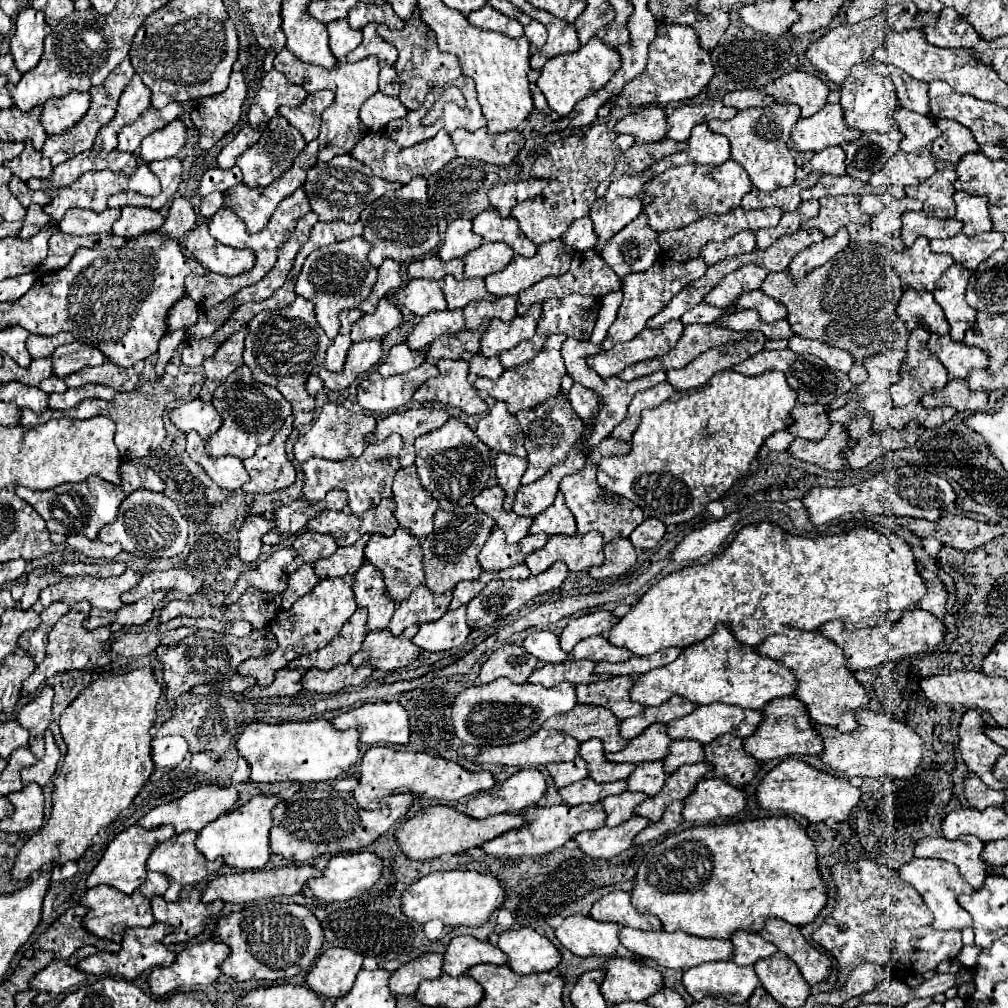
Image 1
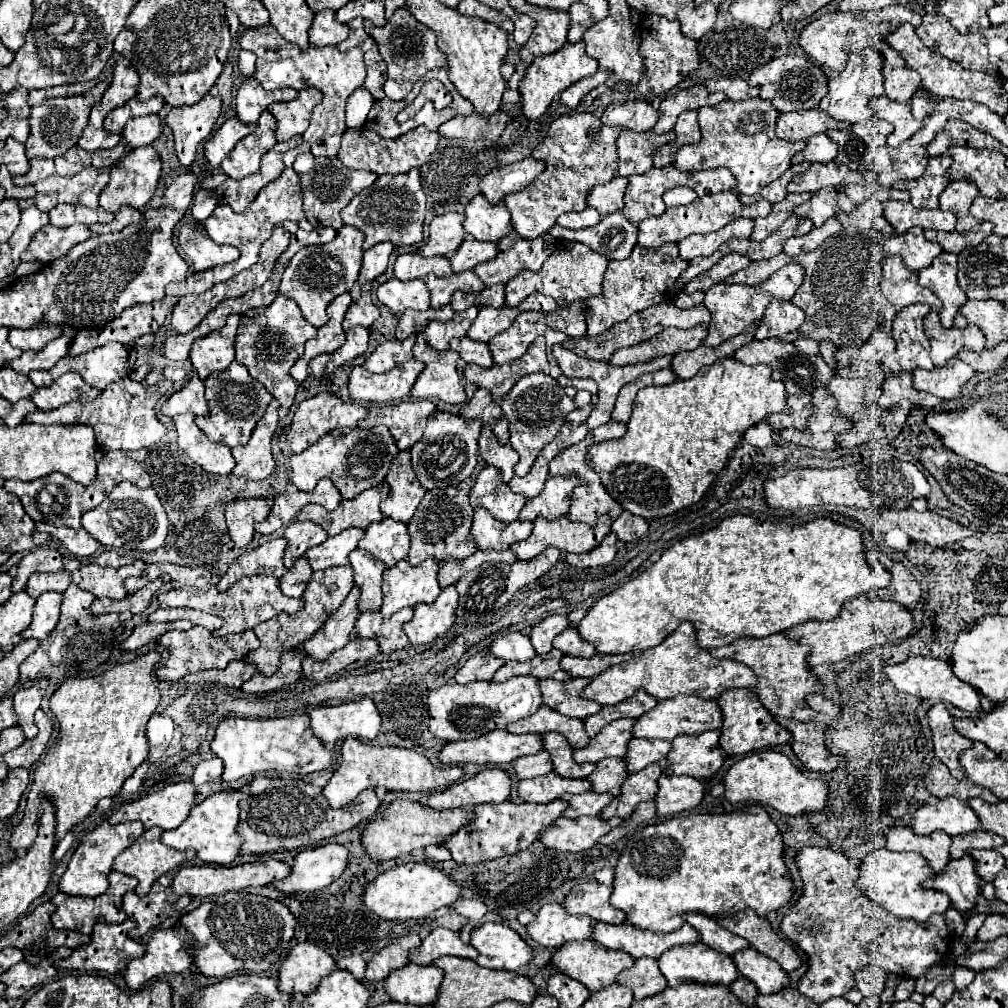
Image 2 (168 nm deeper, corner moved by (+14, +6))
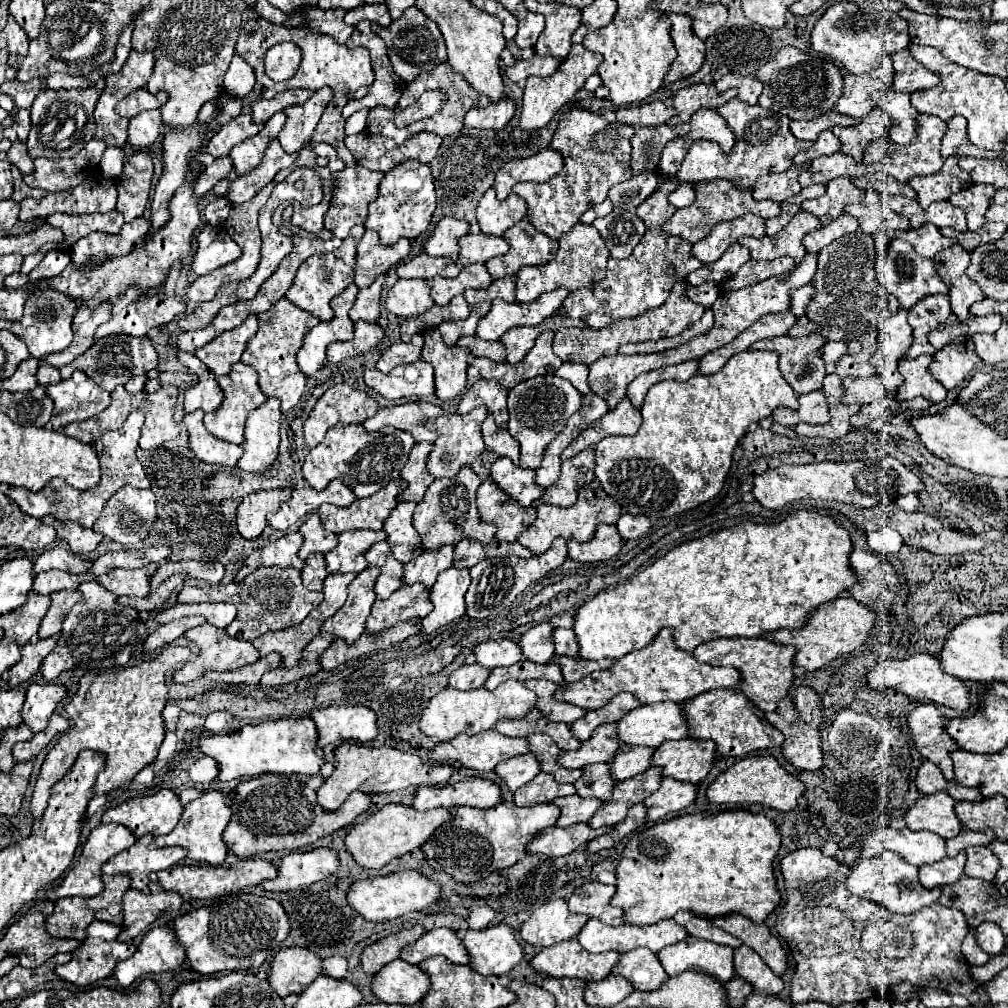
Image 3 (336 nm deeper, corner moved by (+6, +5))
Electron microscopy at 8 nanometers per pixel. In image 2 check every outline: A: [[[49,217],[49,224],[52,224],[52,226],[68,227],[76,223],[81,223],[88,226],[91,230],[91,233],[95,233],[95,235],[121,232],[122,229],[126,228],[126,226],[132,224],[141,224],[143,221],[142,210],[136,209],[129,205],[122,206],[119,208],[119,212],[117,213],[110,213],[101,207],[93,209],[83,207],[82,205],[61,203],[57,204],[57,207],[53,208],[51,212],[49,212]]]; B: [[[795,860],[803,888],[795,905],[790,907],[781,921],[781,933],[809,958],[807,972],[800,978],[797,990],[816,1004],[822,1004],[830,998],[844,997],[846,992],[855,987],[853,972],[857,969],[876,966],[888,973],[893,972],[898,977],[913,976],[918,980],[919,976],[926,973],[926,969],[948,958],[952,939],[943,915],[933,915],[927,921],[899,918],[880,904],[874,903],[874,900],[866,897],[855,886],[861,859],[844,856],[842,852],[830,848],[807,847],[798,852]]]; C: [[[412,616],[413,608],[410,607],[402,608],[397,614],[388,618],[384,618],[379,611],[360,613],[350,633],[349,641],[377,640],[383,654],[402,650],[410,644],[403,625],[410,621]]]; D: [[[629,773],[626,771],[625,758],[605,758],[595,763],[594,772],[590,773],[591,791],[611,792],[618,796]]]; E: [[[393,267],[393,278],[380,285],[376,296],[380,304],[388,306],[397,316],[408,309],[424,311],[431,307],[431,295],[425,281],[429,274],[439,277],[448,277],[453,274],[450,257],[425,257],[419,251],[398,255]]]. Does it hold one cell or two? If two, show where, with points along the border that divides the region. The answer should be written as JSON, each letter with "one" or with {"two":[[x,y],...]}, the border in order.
{"A":{"two":[[115,213],[108,222],[95,222],[88,226]]},"B":"one","C":"one","D":"one","E":{"two":[[393,277],[395,276],[399,280],[414,279],[416,277],[424,279]]}}

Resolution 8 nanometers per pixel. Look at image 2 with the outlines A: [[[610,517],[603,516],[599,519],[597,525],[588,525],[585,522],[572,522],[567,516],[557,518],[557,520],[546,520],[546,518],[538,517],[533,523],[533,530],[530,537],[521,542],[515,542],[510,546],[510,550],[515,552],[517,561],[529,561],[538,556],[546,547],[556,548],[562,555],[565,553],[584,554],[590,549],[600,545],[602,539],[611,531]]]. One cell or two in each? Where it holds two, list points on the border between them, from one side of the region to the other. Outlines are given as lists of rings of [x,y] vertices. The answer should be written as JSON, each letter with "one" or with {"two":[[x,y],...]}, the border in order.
{"A":"one"}

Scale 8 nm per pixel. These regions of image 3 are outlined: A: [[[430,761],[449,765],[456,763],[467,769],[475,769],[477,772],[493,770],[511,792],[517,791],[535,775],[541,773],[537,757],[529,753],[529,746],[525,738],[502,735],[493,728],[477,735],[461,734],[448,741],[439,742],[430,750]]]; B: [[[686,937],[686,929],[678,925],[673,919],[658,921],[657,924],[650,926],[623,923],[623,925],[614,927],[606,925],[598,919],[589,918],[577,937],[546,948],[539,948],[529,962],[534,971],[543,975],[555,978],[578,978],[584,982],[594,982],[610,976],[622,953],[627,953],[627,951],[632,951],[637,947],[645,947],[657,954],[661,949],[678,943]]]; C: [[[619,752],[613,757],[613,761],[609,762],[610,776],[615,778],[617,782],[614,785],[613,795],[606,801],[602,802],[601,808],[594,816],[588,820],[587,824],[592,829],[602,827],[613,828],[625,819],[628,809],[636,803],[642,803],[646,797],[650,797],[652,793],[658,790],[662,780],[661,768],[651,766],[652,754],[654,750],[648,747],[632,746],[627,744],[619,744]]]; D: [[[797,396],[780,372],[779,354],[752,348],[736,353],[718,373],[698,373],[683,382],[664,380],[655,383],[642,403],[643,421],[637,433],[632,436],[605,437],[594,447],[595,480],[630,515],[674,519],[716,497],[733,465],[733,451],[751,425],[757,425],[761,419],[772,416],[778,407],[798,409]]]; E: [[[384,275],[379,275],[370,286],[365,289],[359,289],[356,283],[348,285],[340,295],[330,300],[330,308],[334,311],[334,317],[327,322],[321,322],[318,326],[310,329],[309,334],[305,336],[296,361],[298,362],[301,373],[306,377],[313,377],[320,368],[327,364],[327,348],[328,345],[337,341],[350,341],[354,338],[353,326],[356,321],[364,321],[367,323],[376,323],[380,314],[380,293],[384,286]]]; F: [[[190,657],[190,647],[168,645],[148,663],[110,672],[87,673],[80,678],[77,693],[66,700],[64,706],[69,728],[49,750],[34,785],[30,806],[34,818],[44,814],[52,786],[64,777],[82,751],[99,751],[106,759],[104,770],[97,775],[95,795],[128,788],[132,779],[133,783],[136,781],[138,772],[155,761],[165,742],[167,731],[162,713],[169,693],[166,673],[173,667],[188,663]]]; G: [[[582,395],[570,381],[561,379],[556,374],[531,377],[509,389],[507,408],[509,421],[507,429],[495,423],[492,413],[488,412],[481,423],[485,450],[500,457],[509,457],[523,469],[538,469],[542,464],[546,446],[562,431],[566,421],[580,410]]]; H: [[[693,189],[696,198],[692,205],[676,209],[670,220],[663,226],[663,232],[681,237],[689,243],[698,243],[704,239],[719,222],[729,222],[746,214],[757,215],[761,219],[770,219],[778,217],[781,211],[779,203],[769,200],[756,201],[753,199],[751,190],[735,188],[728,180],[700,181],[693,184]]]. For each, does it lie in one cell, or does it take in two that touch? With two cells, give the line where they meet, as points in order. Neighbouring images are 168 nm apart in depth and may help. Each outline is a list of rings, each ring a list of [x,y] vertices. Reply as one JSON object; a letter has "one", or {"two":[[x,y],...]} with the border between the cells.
{"A":{"two":[[528,752],[506,758],[492,769]]},"B":{"two":[[575,937],[590,952],[615,950],[620,954]]},"C":{"two":[[651,766],[633,777],[617,782]]},"D":"one","E":{"two":[[359,289],[348,311],[348,316],[353,322]]},"F":"one","G":{"two":[[506,430],[520,447],[519,463]]},"H":"one"}

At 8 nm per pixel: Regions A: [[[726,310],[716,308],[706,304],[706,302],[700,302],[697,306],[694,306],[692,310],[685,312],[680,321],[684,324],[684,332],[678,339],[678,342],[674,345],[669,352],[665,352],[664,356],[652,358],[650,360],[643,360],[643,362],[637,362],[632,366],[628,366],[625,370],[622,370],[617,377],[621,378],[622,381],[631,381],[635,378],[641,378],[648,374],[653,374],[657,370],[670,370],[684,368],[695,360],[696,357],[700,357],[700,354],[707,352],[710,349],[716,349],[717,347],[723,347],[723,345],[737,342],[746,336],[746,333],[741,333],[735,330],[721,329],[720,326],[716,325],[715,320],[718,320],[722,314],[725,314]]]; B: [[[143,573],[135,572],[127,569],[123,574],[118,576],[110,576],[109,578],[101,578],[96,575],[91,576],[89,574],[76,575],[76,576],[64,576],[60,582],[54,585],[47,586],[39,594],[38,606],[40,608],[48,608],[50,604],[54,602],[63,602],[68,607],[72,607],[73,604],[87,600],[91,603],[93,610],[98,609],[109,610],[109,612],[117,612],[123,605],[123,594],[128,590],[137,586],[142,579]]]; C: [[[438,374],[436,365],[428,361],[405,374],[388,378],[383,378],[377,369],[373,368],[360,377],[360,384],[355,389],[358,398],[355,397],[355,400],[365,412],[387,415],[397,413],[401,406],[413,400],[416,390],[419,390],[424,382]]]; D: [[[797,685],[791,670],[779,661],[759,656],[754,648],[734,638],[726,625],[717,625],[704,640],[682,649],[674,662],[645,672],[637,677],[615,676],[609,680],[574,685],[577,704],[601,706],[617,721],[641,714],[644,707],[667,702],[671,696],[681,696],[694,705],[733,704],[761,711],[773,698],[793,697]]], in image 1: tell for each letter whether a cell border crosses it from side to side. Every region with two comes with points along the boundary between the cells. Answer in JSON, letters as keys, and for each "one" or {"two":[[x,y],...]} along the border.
{"A":{"two":[[714,323],[692,323],[685,327]]},"B":"one","C":"one","D":{"two":[[636,677],[630,684],[628,697],[643,707]]}}

